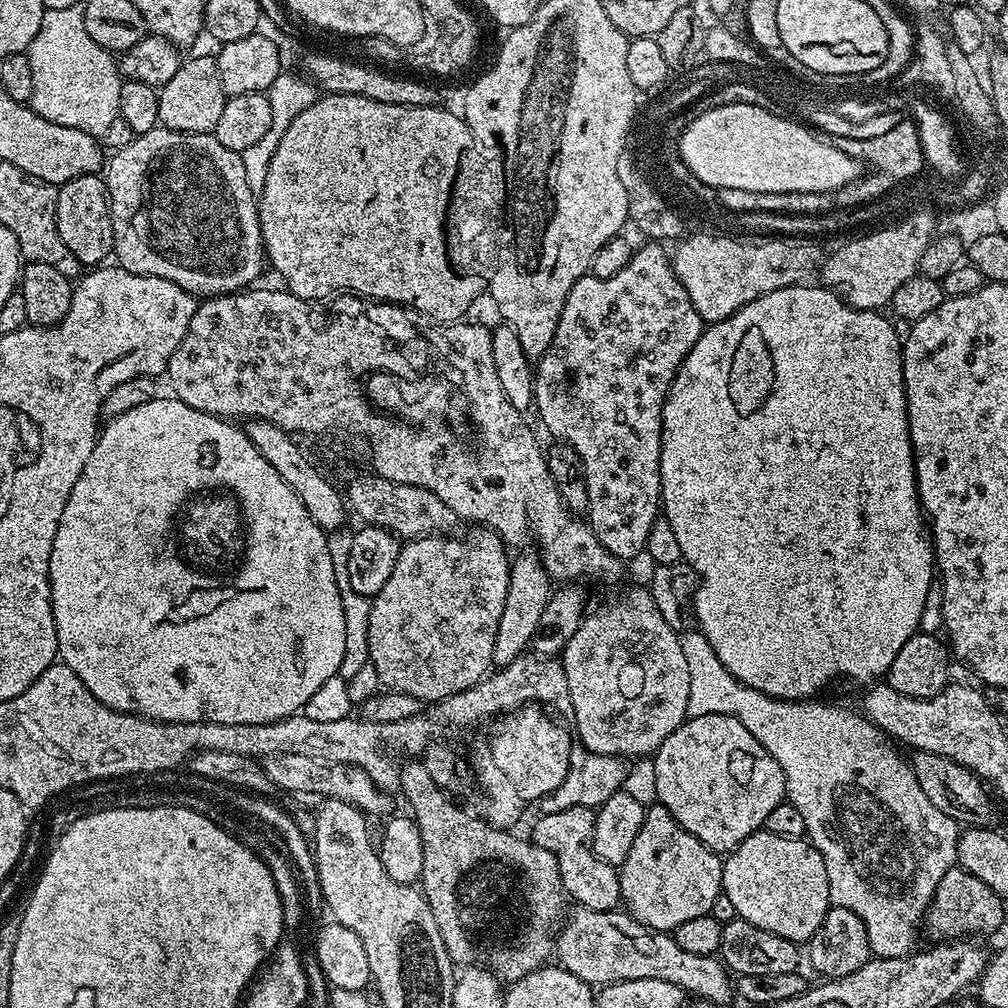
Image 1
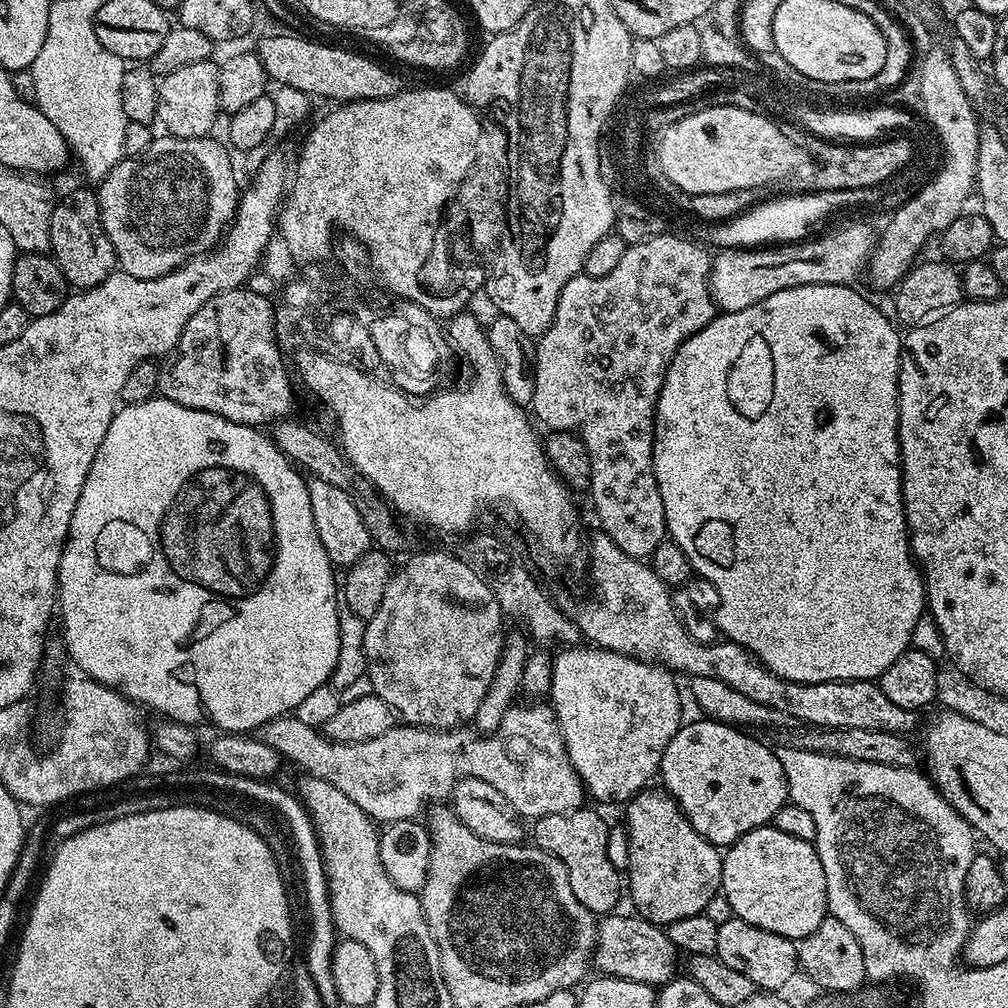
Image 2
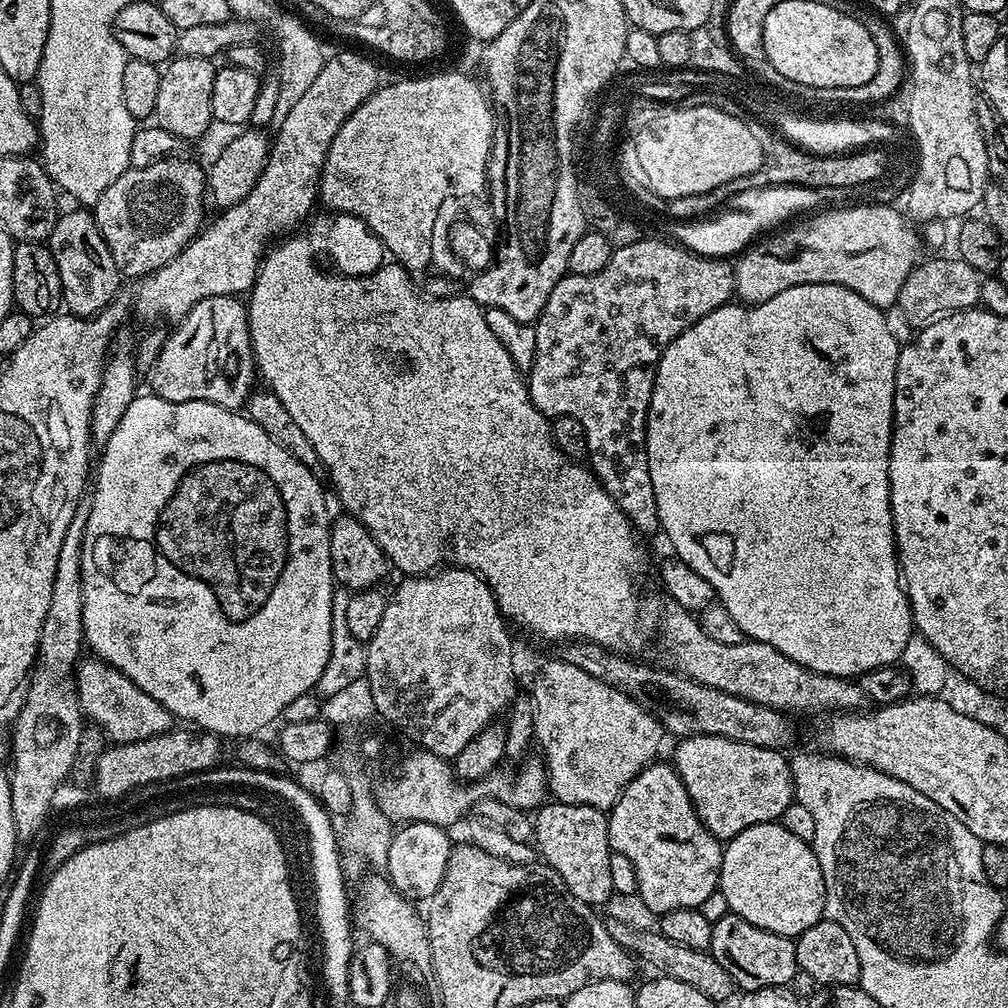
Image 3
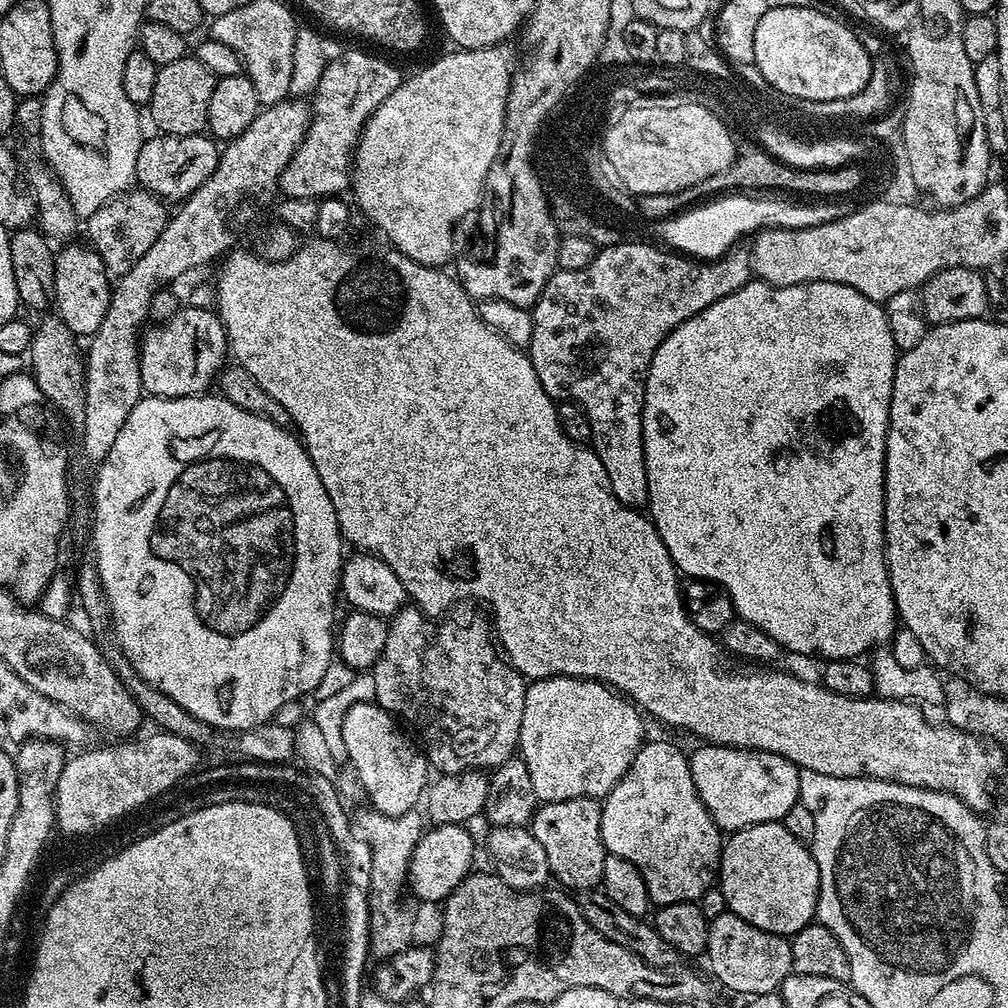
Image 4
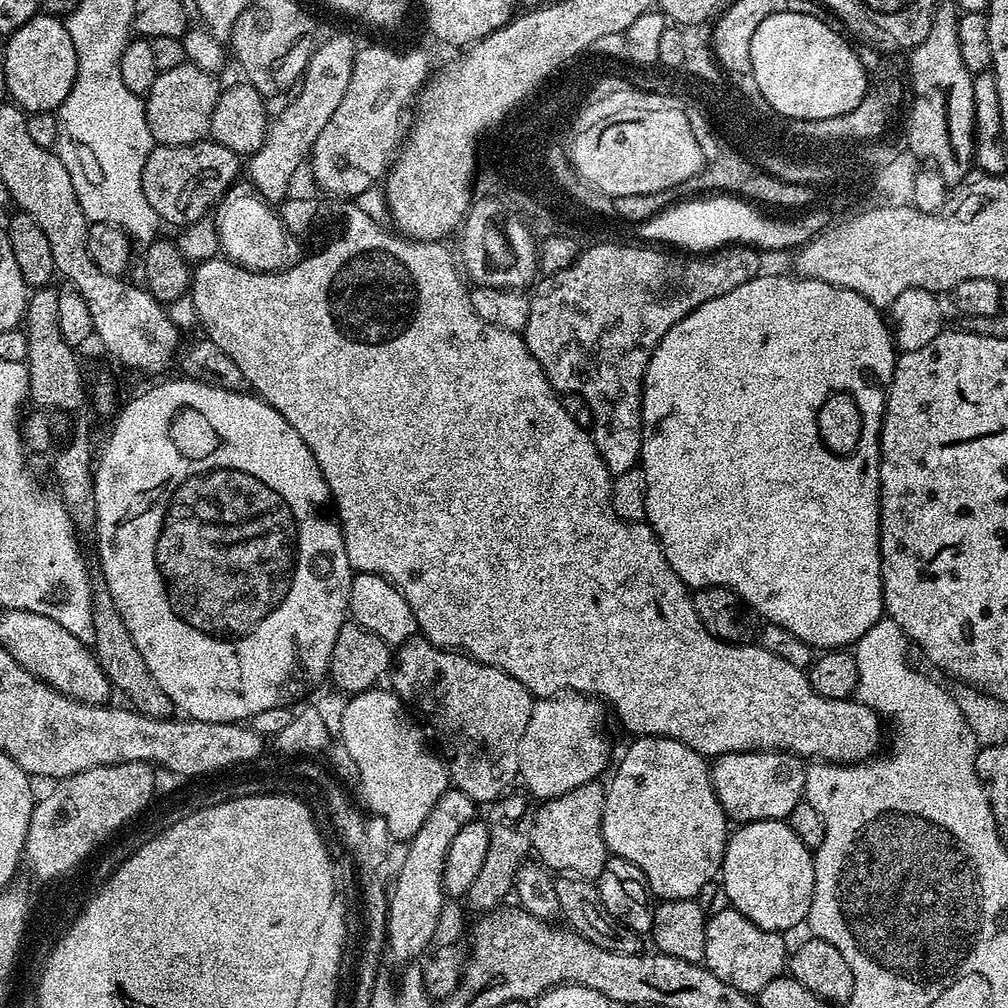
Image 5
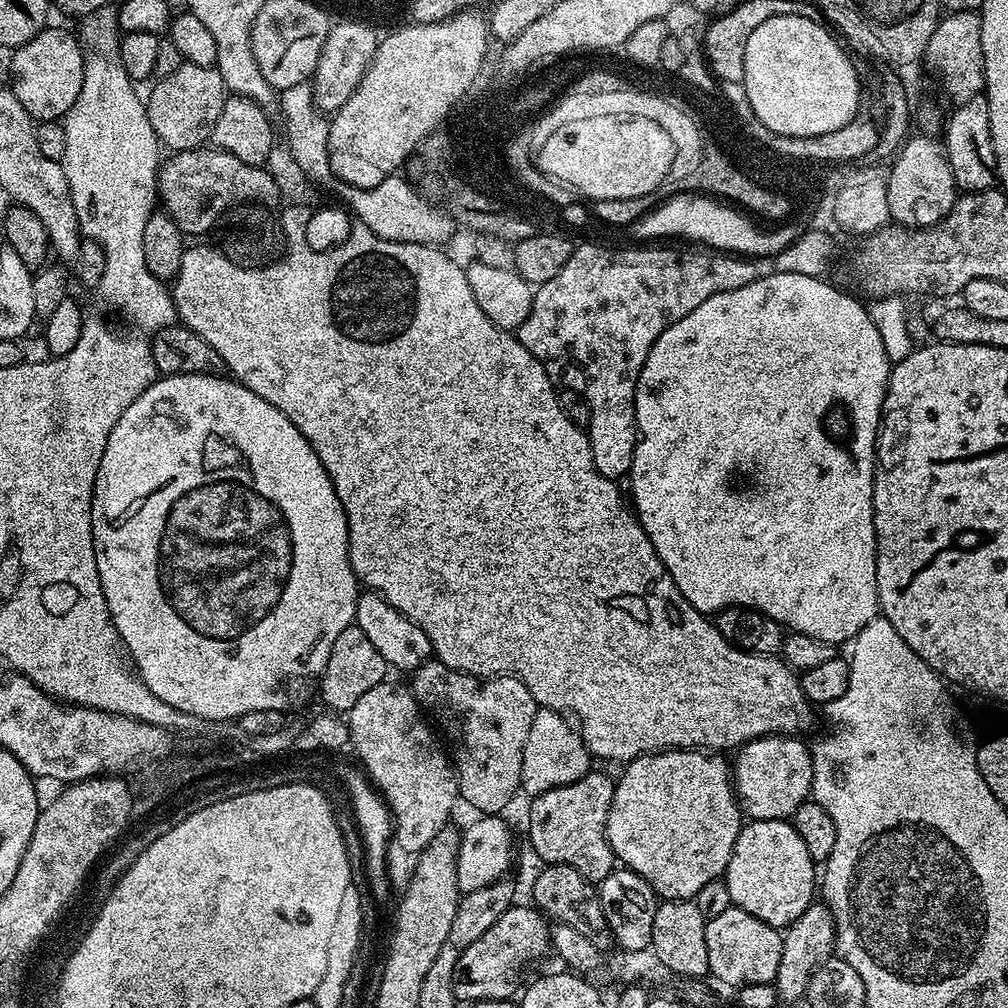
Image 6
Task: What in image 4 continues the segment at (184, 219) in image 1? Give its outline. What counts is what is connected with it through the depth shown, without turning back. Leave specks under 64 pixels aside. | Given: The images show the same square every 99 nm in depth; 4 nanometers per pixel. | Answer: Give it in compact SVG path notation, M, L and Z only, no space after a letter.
M136 186L107 200L86 218L87 243L102 258L104 271L109 277L119 278L126 274L126 270L130 270L130 266L134 266L134 262L138 262L138 258L142 258L142 254L146 254L146 250L154 246L158 234L162 234L168 224L170 208L164 204L167 203L161 197Z

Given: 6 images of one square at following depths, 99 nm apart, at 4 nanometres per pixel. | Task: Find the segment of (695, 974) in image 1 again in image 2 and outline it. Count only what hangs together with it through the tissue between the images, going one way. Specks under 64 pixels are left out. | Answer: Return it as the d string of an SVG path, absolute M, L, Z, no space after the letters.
M605 915L597 925L596 951L593 967L601 974L642 981L644 984L663 986L675 977L678 950L667 933L659 926L640 916Z

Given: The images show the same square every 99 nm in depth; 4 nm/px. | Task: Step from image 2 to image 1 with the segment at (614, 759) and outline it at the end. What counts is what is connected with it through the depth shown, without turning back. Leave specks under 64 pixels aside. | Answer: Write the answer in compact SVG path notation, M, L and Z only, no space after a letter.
M647 587L628 588L625 592L610 597L601 608L594 610L592 608L585 615L578 630L575 630L574 636L564 644L562 663L566 674L566 686L570 690L570 702L574 706L574 714L571 719L576 723L576 732L580 735L579 743L594 754L623 756L625 758L633 758L632 756L651 757L662 746L664 739L670 734L674 734L674 730L678 730L678 726L689 719L690 670L686 667L686 654L682 654L682 642L677 629L672 628L670 622L666 622L666 618L662 618L662 610L658 610L658 606L654 606L654 598Z

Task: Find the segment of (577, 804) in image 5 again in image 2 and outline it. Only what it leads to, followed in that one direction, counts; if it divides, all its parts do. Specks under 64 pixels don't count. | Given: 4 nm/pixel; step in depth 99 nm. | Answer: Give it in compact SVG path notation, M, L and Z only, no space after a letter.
M591 806L575 808L573 812L541 816L535 821L535 847L556 856L566 866L574 895L586 909L595 914L608 914L622 896L622 872L610 862L606 854L606 842L610 831L607 824Z

